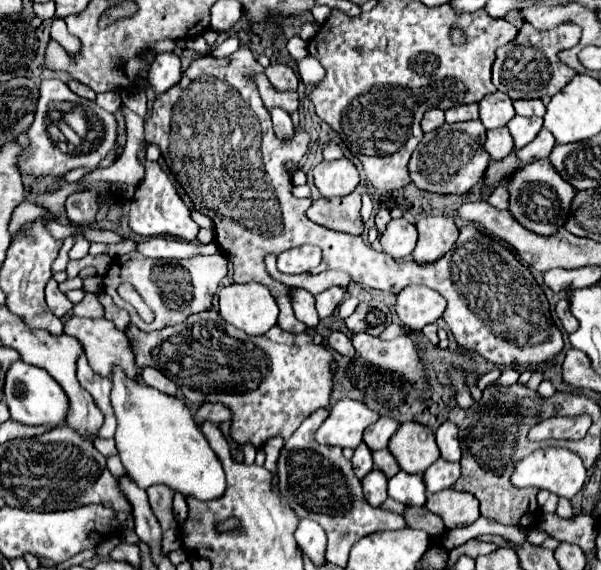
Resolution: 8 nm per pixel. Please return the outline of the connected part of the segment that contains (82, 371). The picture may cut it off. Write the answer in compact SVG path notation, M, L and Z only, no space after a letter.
M81 356L77 360L77 378L81 382L81 386L93 396L97 408L103 412L103 416L107 418L107 428L99 428L97 436L99 438L113 438L116 432L117 420L113 414L113 406L111 406L111 380L97 376L91 366L87 364L87 358Z

